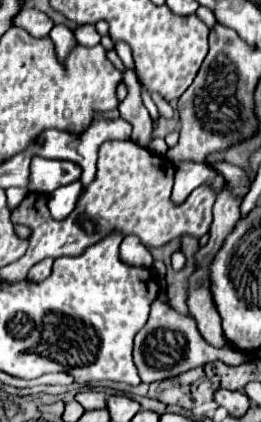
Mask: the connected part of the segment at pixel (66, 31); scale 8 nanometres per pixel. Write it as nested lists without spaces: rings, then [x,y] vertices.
[[[58,24],[58,26],[54,26],[52,28],[52,32],[50,32],[50,38],[54,40],[54,44],[56,44],[56,50],[58,50],[58,56],[60,56],[60,60],[64,60],[64,56],[70,52],[70,48],[76,44],[76,38],[74,38],[74,34],[70,32],[70,28],[66,28],[64,24]]]

